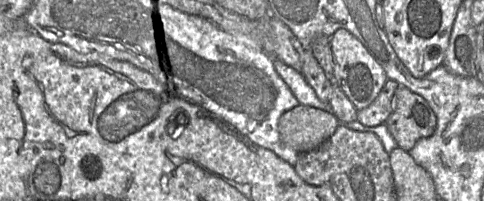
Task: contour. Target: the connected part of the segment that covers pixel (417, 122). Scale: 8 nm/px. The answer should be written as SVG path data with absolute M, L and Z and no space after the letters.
M399 85L392 99L392 112L384 123L396 145L408 152L418 140L434 133L437 118L422 96Z

